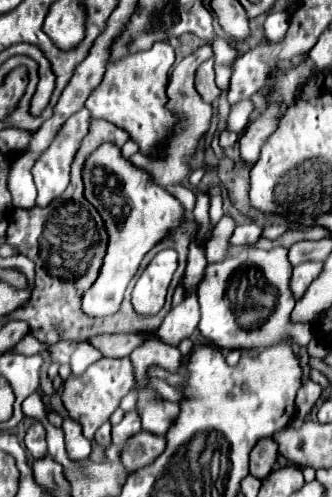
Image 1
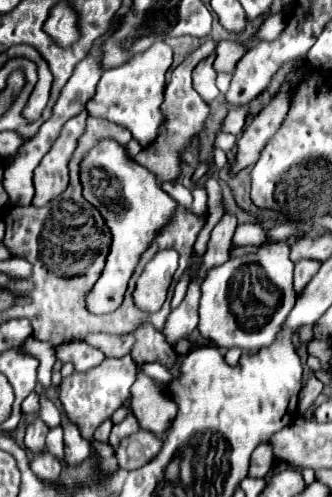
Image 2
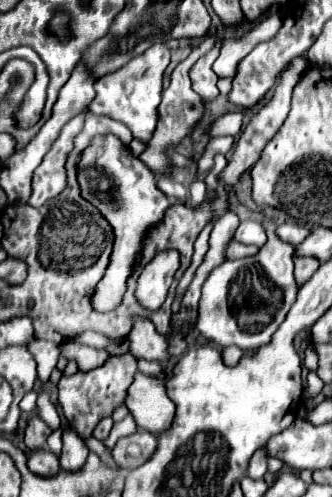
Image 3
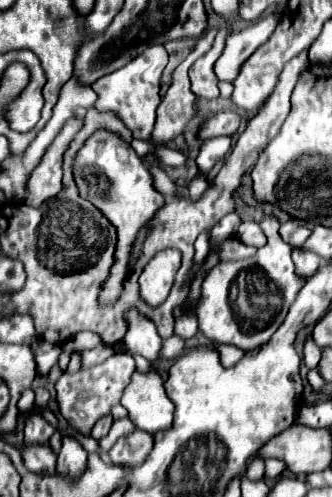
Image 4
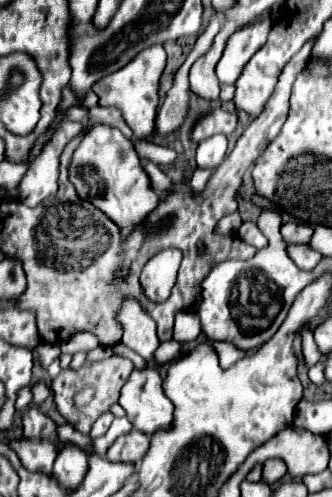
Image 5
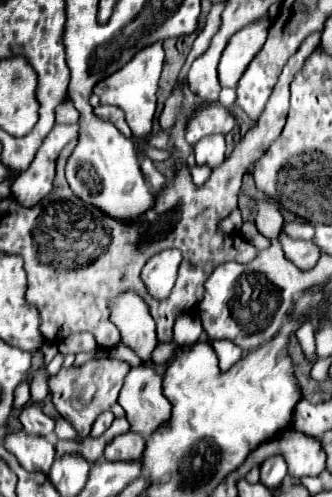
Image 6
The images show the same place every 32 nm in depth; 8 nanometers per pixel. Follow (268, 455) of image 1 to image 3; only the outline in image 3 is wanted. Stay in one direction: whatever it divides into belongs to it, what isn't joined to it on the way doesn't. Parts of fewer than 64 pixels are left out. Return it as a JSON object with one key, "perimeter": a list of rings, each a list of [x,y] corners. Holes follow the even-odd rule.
{"perimeter":[[[260,448],[258,452],[254,452],[254,456],[252,456],[252,460],[250,460],[250,466],[248,466],[248,472],[246,472],[246,476],[250,476],[250,478],[264,478],[264,474],[266,474],[266,452]]]}

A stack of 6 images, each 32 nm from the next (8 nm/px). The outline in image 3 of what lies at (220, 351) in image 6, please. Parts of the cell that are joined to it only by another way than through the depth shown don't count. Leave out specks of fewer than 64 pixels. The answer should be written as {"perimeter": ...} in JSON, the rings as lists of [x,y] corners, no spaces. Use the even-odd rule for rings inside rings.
{"perimeter":[[[228,346],[222,350],[222,360],[226,366],[236,366],[240,358],[242,358],[242,350],[236,346]]]}

